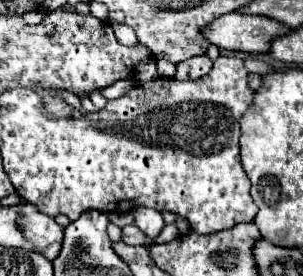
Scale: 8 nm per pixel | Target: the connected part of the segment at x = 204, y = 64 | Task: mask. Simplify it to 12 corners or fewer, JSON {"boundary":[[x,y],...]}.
{"boundary":[[192,56],[176,66],[176,80],[198,80],[212,68],[208,56]]}

